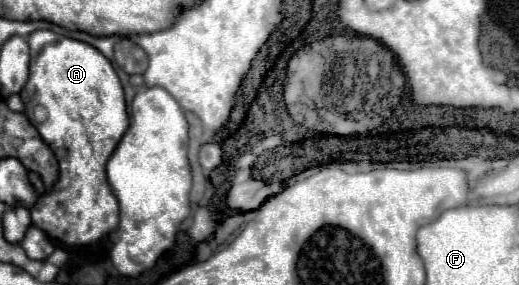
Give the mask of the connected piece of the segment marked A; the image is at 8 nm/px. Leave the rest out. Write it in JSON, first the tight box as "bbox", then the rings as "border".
{"bbox":[20,30,130,246],"border":[[[36,30],[28,36],[28,44],[32,52],[30,78],[20,92],[20,98],[24,102],[30,122],[38,128],[40,136],[46,140],[52,152],[56,152],[60,164],[58,182],[48,194],[40,196],[30,210],[32,224],[46,232],[52,242],[60,246],[86,246],[98,242],[118,228],[118,200],[106,184],[106,160],[110,158],[110,152],[114,152],[114,148],[118,146],[122,132],[126,132],[126,124],[130,124],[122,84],[110,60],[86,42],[60,36],[52,30]]]}

